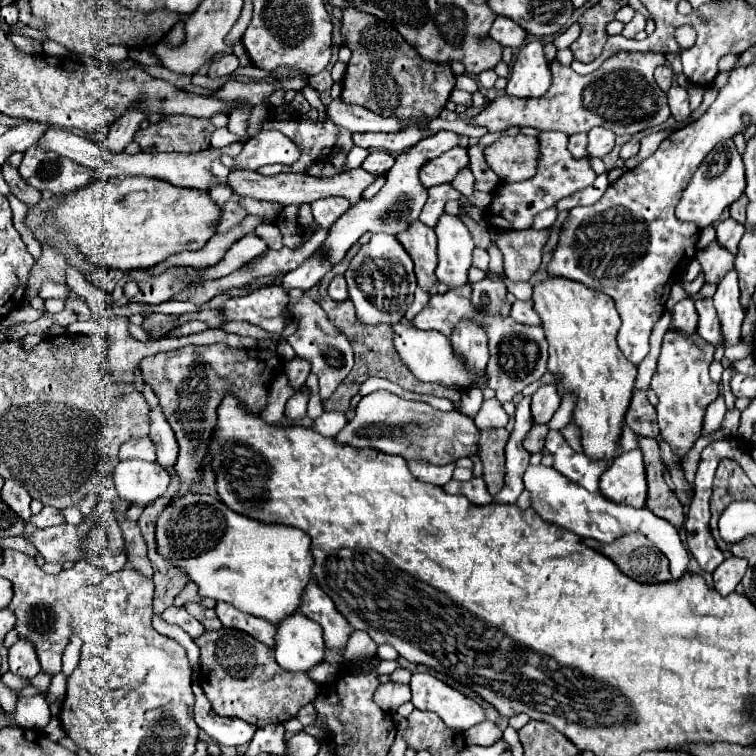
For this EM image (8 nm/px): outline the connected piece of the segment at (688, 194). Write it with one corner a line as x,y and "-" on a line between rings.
722,139
700,163
698,171
690,179
688,187
682,193
680,205
676,207
676,217
680,221
694,221
700,229
706,225
712,225
722,215
724,207
734,203
744,193
746,181
744,181
744,165
742,157
734,145
732,139

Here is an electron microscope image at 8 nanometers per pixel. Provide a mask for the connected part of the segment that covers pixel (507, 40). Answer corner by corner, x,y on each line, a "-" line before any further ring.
496,17
490,29
490,37
498,41
502,47
520,47
526,39
526,31
520,29
520,25
516,25
508,17

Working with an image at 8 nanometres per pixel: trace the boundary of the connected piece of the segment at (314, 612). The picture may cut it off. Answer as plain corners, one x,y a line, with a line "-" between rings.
314,579
308,581
308,585
302,591
302,601
300,601
300,613
316,621
324,629
324,643
330,649
344,649
346,641
352,633
352,627
344,617
336,611
332,599
316,585

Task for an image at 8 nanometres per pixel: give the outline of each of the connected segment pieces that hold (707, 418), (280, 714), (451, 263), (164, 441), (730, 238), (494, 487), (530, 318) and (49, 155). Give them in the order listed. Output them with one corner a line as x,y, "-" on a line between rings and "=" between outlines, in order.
718,397
716,401
712,401
708,407
706,407
706,413
704,413
704,423
702,423
702,435
712,435
720,429
722,425
722,419
726,415
727,407
725,399
=
238,629
206,631
196,639
200,647
200,685
220,717
244,719
256,727
284,723
316,697
318,685
306,673
284,671
268,645
=
442,213
434,231
438,237
438,281
446,283
450,289
466,285
474,249
470,231
460,217
448,213
=
160,403
156,407
150,409
148,413
150,419
150,437
156,445
156,455
158,455
158,463
162,467
170,467
176,463
176,453
178,453
178,445
176,445
176,437
172,433
170,423
166,421
=
732,217
724,219
724,221
720,221
716,225
716,235
718,235
716,239
718,239
718,243
724,245
732,253
736,253
736,247
738,247
736,243
740,241
742,233
744,233
744,225
740,225
738,221
734,221
=
486,429
480,435
480,459
484,463
484,481
492,497
504,485
504,447
508,441
506,429
=
532,299
530,301
516,301
512,305
510,317
518,323
524,323
524,325
540,325
540,317
532,309
=
32,145
24,151
24,159
18,167
20,175
38,191
52,191
54,195
64,195
76,187
84,187
94,181
96,171
88,169
68,157
40,149

